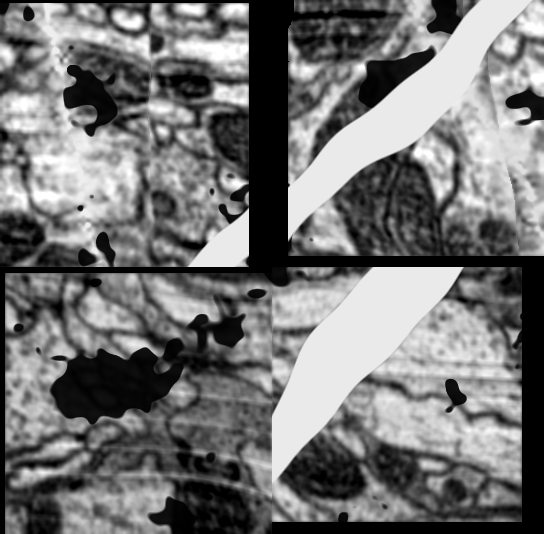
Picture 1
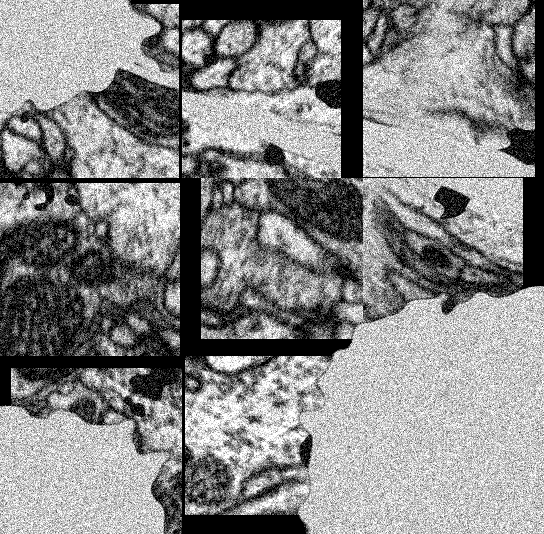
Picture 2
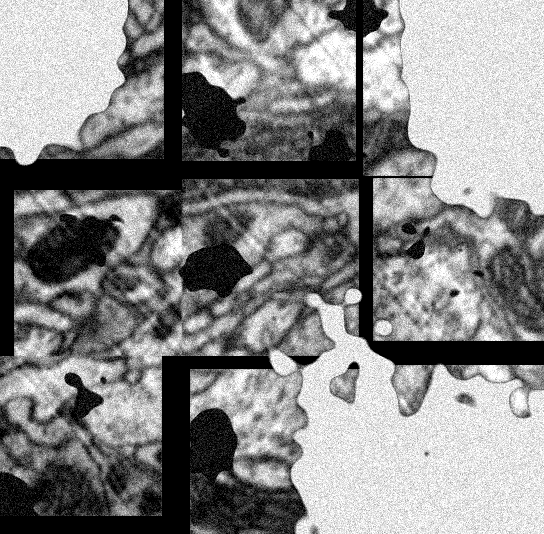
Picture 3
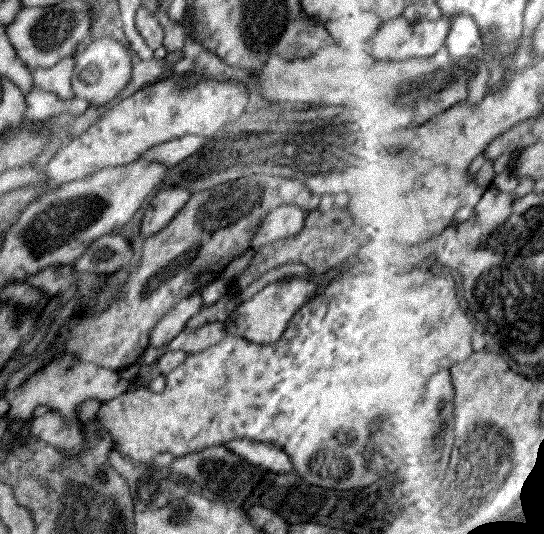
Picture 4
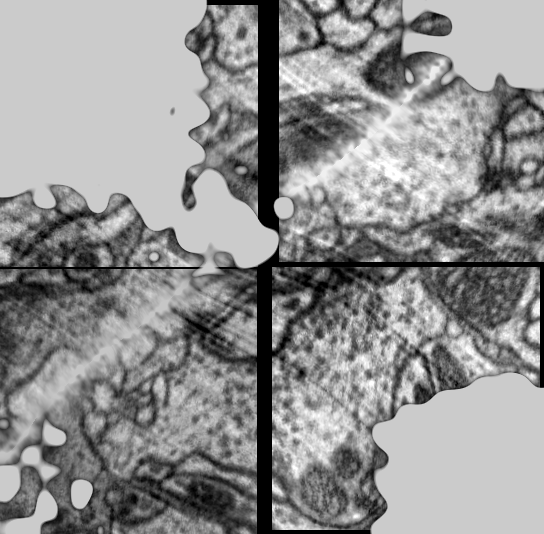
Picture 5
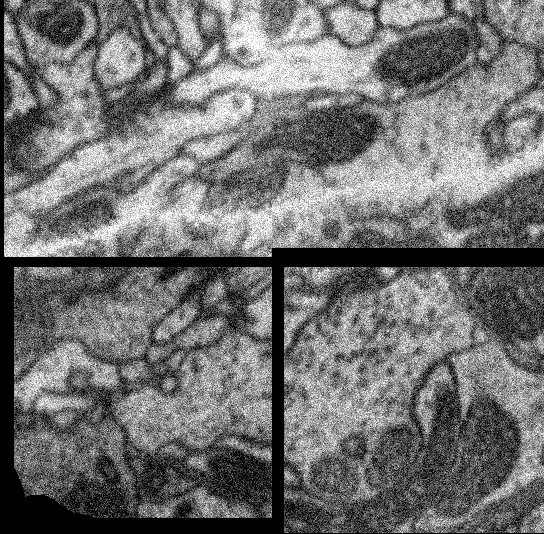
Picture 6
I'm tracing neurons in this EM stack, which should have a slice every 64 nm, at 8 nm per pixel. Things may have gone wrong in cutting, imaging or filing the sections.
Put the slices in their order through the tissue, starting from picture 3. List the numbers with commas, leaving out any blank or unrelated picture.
3, 4, 6, 5, 2, 1

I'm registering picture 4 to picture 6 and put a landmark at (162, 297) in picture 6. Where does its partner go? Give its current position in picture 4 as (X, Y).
(156, 302)

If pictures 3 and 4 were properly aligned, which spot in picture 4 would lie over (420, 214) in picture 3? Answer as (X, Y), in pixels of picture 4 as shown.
(404, 237)

